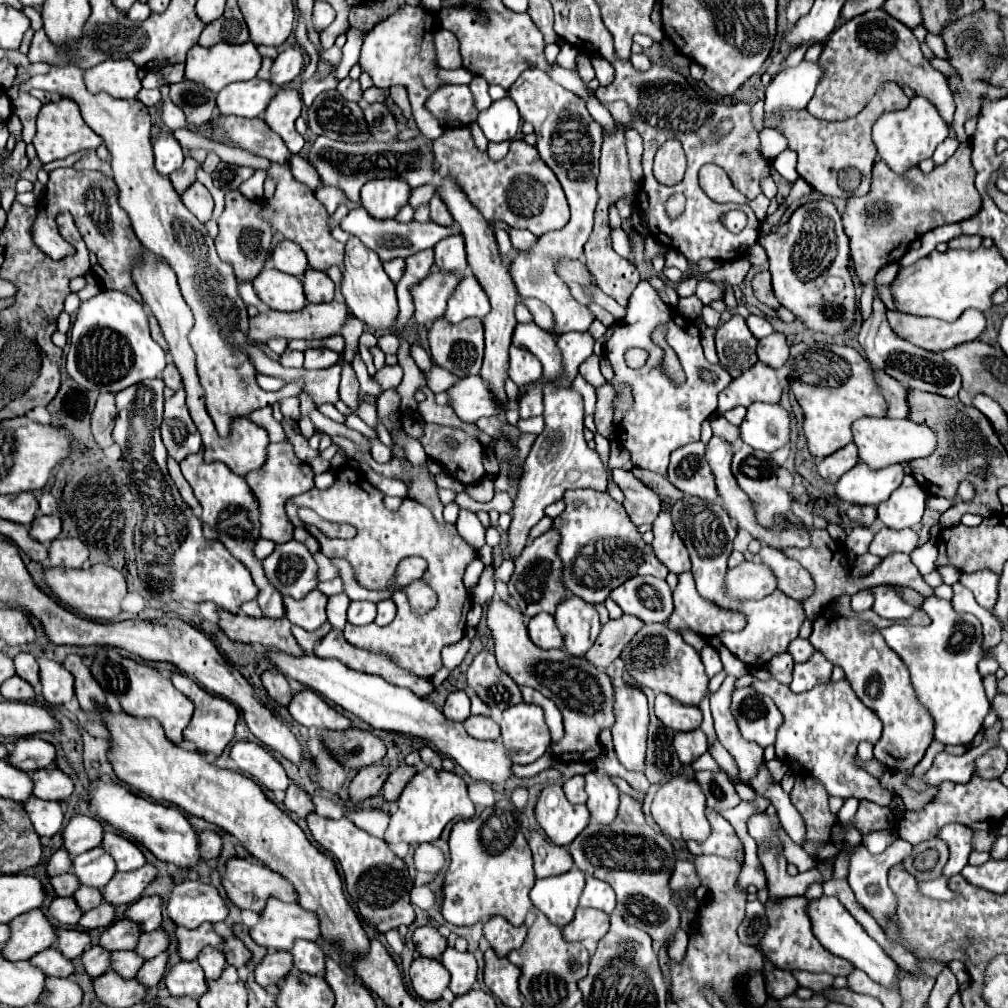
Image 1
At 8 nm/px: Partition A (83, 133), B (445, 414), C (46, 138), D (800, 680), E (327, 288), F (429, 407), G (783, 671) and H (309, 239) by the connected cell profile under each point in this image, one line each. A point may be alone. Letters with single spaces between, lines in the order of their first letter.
A C
B F
D
E
G
H

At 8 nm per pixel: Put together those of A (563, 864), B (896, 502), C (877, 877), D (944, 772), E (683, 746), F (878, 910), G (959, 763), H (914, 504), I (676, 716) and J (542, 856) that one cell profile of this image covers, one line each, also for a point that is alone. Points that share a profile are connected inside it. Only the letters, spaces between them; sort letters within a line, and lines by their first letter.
A J
B H
C F
D G
E
I

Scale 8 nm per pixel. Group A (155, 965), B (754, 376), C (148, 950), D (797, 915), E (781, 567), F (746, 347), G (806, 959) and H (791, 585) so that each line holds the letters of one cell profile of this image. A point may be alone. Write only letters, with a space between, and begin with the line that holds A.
A
B
C
D G
E H
F

